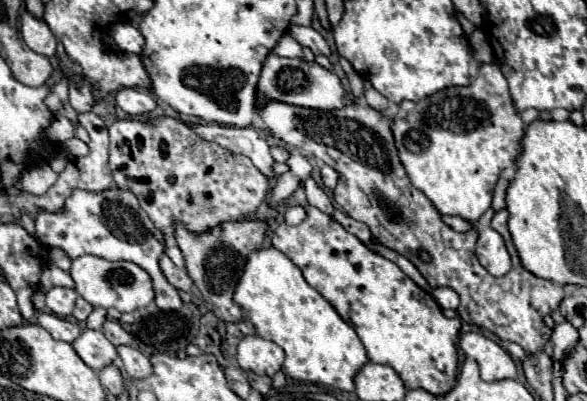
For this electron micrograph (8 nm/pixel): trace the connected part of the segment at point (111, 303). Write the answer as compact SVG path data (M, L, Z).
M81 256L77 260L71 260L69 274L75 282L75 292L81 298L85 298L91 306L117 308L119 312L133 312L137 308L145 308L155 298L151 276L133 262L125 260L111 262L99 256Z

